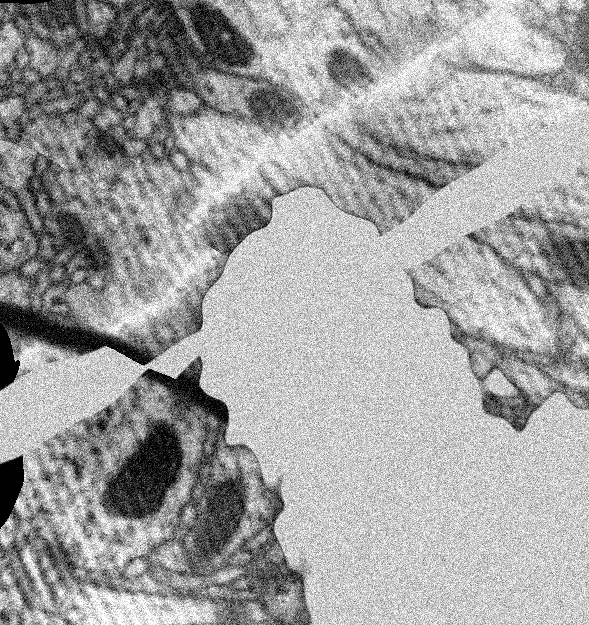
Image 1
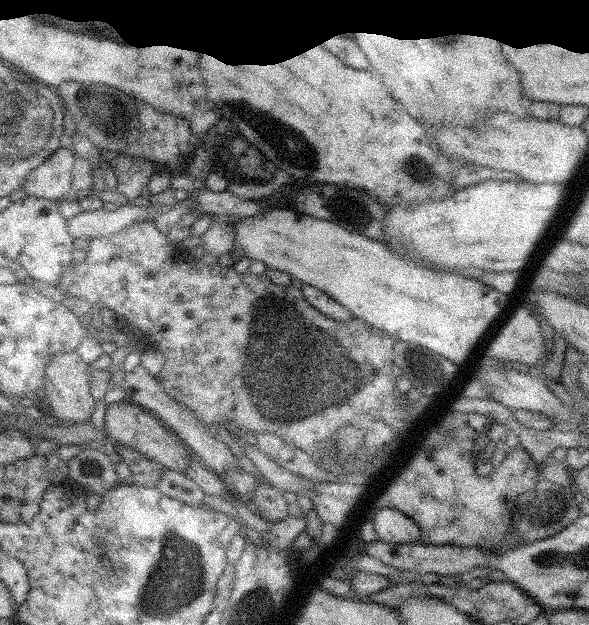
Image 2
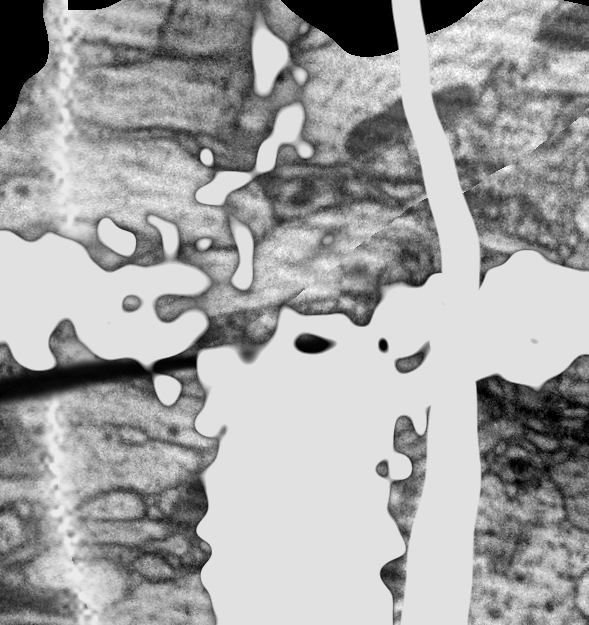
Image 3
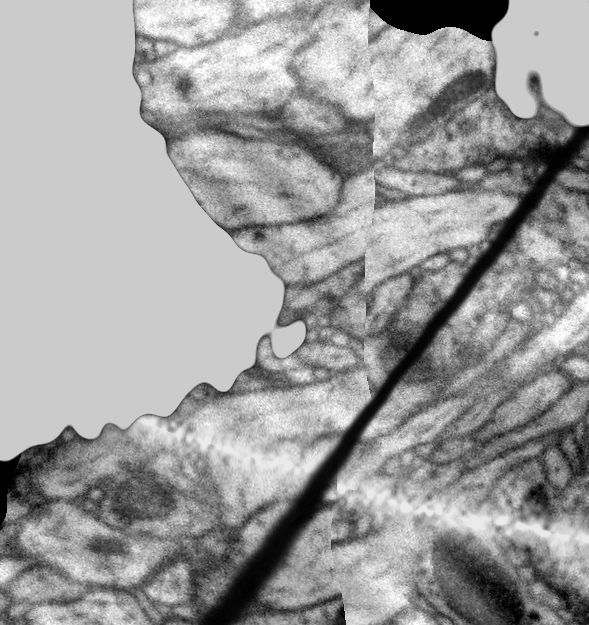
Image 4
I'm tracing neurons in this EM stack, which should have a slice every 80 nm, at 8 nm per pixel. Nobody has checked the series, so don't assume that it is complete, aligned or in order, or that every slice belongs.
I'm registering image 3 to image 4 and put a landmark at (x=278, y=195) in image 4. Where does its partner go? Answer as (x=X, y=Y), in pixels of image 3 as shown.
(x=220, y=223)

